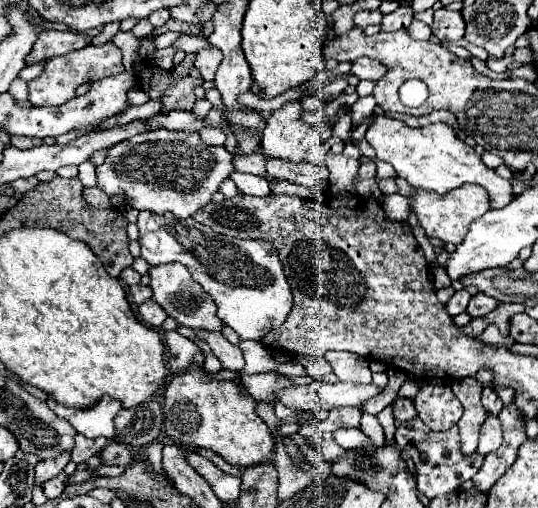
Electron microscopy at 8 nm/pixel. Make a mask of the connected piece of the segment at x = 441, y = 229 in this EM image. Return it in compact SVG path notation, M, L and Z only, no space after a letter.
M464 184L464 186L452 190L452 192L444 194L444 196L436 194L436 192L422 190L422 188L416 188L410 198L412 198L410 208L416 214L418 224L426 230L426 234L430 238L438 238L444 244L458 244L458 242L462 242L462 238L468 234L470 222L474 218L480 218L484 212L490 210L486 190L482 190L482 186L474 186L474 184Z

